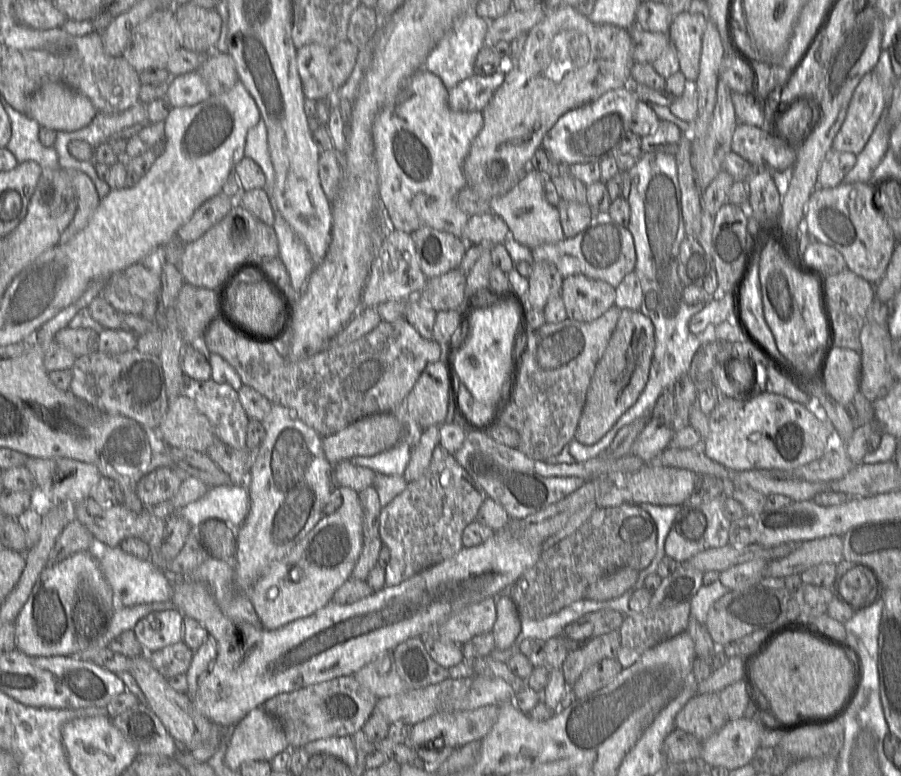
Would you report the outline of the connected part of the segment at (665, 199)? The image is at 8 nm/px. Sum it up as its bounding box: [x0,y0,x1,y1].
[569,152,707,463]

